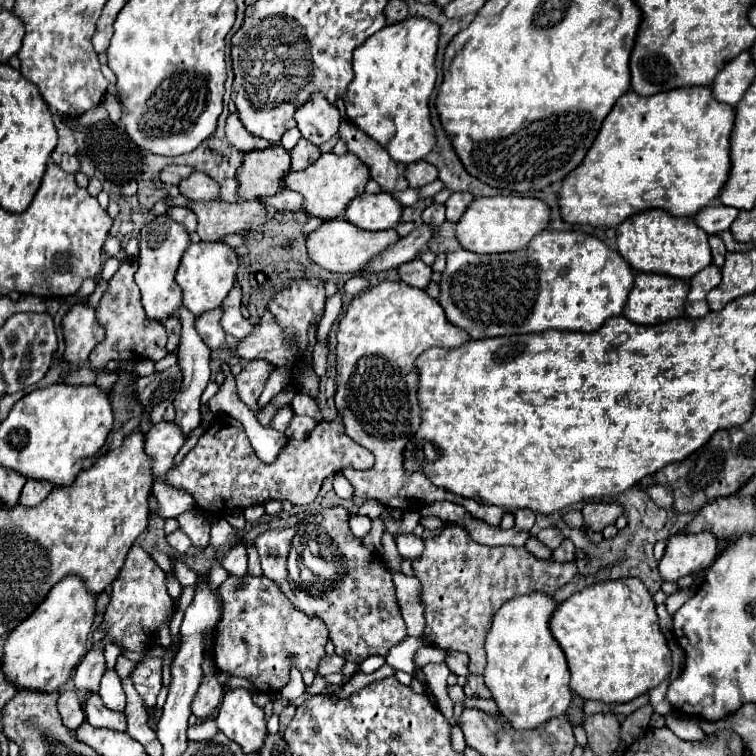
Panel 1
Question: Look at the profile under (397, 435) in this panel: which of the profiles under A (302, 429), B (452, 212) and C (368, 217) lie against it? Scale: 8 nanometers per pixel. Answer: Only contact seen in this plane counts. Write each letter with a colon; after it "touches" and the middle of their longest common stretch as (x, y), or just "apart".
A: apart
B: apart
C: apart

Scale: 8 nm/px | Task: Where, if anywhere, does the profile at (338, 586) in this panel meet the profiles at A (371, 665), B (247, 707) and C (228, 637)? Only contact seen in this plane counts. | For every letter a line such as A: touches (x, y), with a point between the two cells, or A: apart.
A: touches (371, 655)
B: apart
C: touches (296, 606)

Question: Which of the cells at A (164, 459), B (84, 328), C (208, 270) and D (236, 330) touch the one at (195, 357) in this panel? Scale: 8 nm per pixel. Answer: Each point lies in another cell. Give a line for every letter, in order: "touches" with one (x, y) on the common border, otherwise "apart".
A: touches (180, 428)
B: apart
C: touches (189, 310)
D: apart

